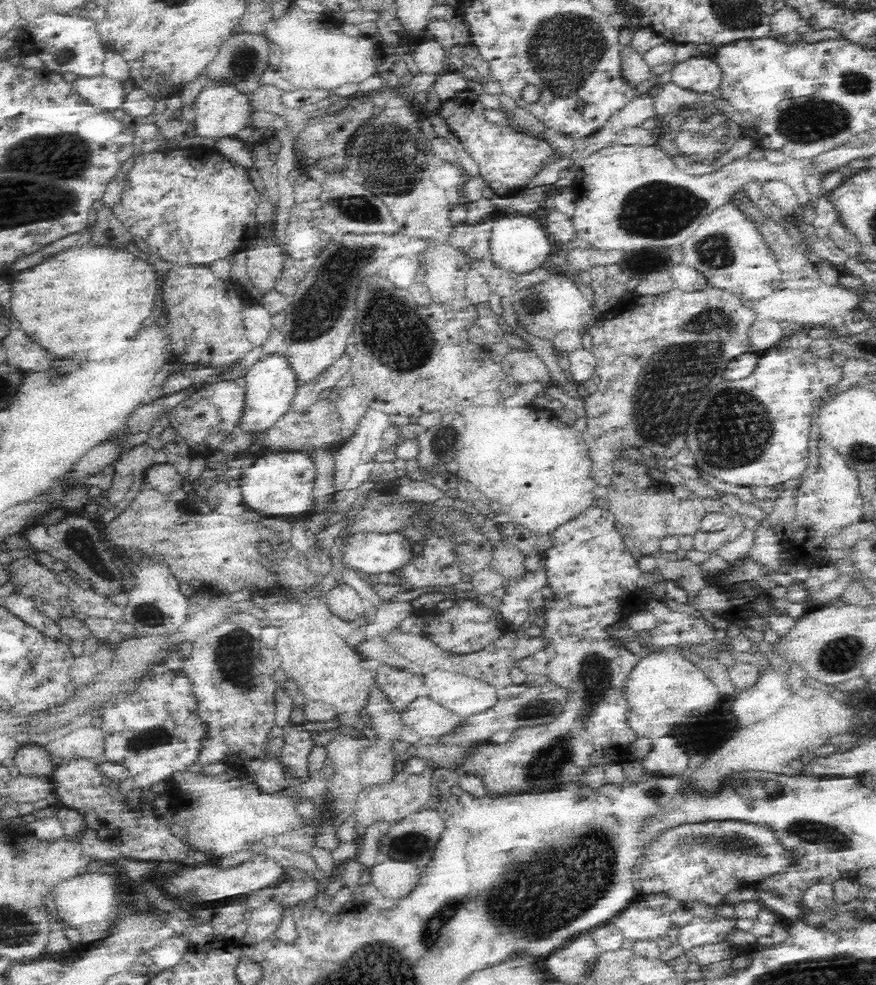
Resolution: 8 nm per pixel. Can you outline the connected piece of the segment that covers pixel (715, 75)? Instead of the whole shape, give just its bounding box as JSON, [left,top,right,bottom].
[670,51,722,101]

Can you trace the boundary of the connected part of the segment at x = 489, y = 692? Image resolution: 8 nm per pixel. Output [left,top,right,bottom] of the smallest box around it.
[426,670,500,716]

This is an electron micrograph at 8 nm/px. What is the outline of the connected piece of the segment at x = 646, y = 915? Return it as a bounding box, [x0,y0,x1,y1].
[610,902,678,943]

